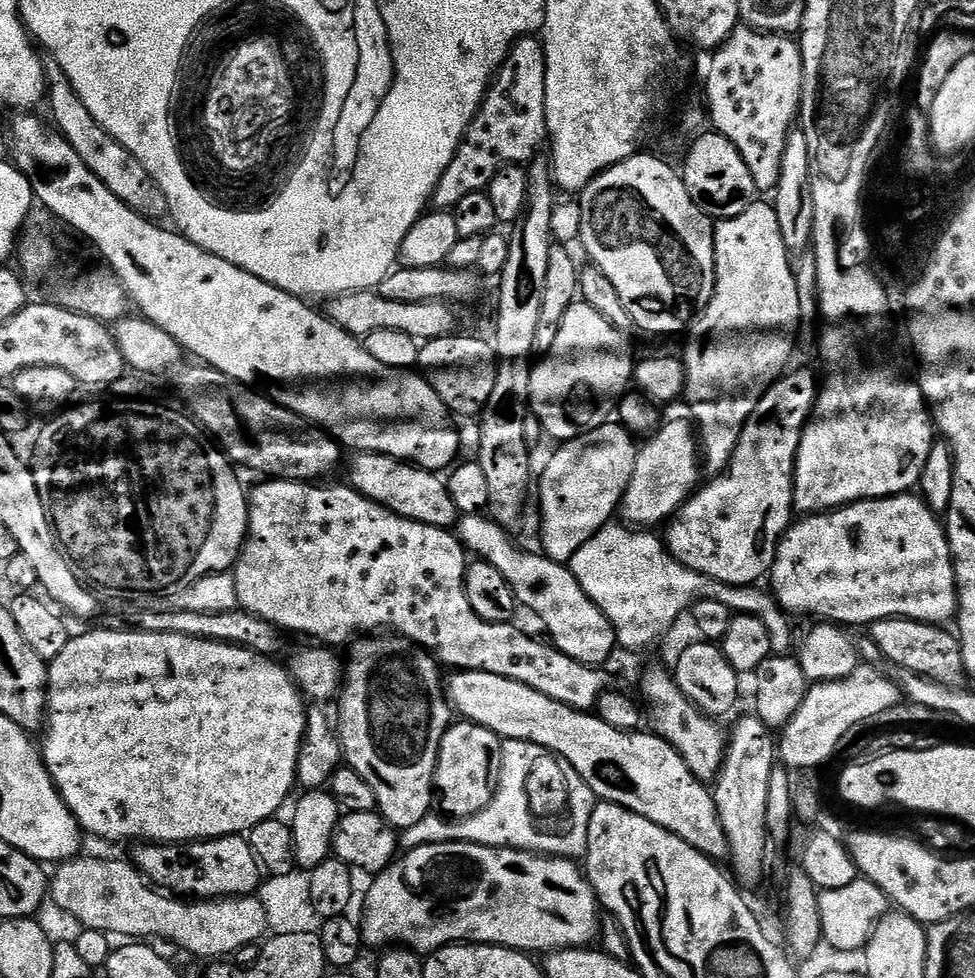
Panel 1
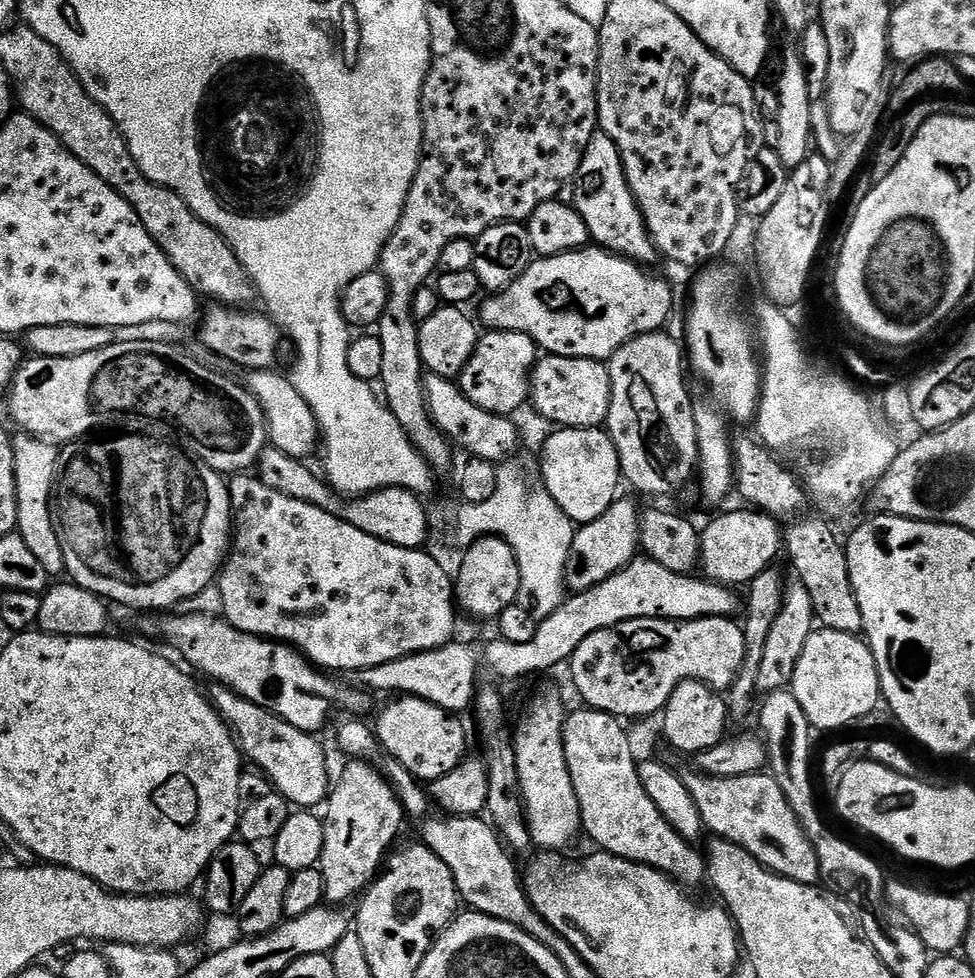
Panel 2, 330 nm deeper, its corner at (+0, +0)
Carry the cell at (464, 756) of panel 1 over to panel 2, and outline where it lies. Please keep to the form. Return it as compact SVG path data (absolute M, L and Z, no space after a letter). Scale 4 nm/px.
M401 695L392 698L374 723L379 747L393 756L410 774L421 782L431 782L450 774L454 766L466 759L468 736L452 712L417 696Z

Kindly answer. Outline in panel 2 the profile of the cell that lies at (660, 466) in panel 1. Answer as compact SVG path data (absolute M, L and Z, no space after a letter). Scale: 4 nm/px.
M617 498L600 518L577 527L564 571L564 587L569 593L585 592L598 586L598 582L606 582L606 578L636 559L640 548L641 515L641 509L636 509L634 501Z

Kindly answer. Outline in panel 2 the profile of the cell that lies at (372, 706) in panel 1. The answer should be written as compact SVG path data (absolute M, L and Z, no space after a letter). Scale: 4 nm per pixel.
M349 759L347 763L344 773L337 780L335 777L331 785L326 801L328 813L322 816L324 845L318 867L324 879L325 901L332 906L355 901L371 885L406 821L396 789L384 779L379 768L367 760Z

